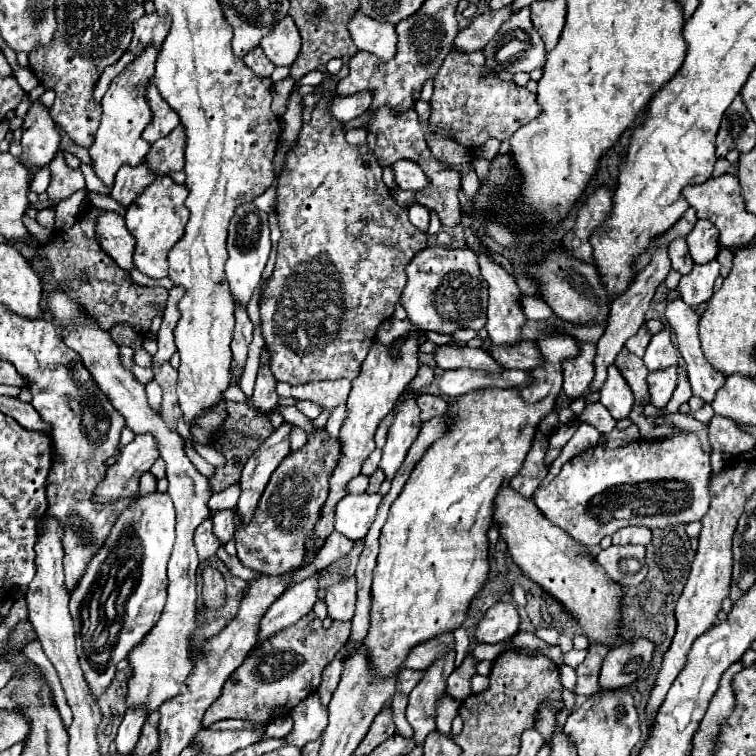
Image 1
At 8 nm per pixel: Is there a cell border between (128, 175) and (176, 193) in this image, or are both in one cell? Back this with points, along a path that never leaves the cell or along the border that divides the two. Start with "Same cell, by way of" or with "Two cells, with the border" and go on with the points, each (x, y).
Two cells, with the border (127, 207), (132, 205), (133, 200), (140, 196), (141, 192), (158, 178), (158, 175)

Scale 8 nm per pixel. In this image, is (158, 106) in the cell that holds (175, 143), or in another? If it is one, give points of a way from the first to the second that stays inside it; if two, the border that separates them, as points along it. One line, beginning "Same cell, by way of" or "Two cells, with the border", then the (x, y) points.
Two cells, with the border (151, 145), (157, 142), (157, 140), (164, 138), (166, 135), (169, 135), (175, 128), (177, 128), (177, 126), (180, 125)

